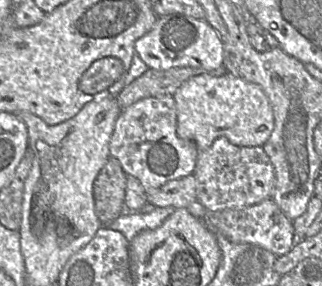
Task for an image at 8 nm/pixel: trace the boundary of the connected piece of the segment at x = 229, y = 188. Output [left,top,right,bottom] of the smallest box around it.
[193,137,275,212]

